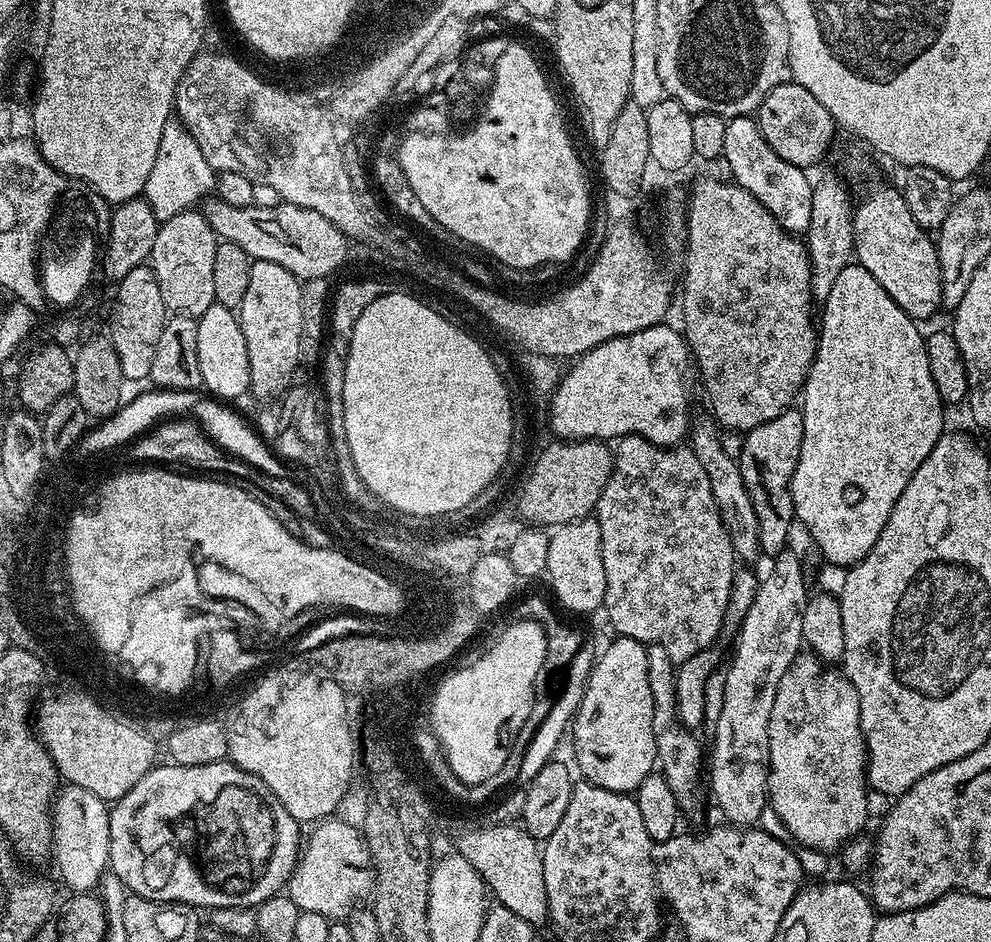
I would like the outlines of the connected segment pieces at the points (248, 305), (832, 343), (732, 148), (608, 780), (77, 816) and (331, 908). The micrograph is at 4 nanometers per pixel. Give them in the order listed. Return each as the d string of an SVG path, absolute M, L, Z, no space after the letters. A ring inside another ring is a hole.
M278 262L253 263L250 286L238 309L242 334L246 334L246 352L250 354L250 392L260 400L275 401L291 384L291 375L302 364L303 287L290 270Z
M859 262L848 264L846 270L842 270L842 274L838 274L828 297L822 301L822 308L824 308L824 317L819 317L818 320L816 357L812 359L812 365L802 389L804 437L798 466L794 470L792 479L792 510L795 519L799 523L800 520L804 523L805 530L812 535L813 542L820 547L821 554L830 563L837 564L840 570L844 570L858 563L862 558L866 558L866 554L870 554L874 542L878 542L878 534L882 534L882 526L886 526L890 514L896 509L898 498L902 498L902 490L906 490L906 486L910 482L910 478L914 478L918 466L922 466L922 462L926 462L930 450L934 450L934 446L946 431L946 425L944 425L946 405L940 399L938 386L934 386L934 377L930 375L930 358L926 358L926 346L924 345L926 336L923 331L920 333L921 325L912 317L907 316L902 310L902 306L898 306L898 302L894 302L894 298L890 298L890 294L886 294L886 290L882 290L882 286L878 286L878 278L874 278L874 274L870 274L870 270L863 268Z
M751 115L734 116L728 120L726 126L726 150L722 160L723 163L728 163L728 168L732 171L731 179L735 184L742 186L742 190L754 194L754 198L758 198L758 202L762 202L762 206L766 206L766 210L770 210L770 214L774 214L774 218L787 232L793 234L807 233L810 226L813 181L811 179L808 181L804 177L807 176L805 169L778 158L778 154L774 154L774 150L770 150L770 142L766 142L759 123Z
M617 635L597 655L589 674L581 706L570 727L570 739L576 747L575 767L585 781L606 790L635 793L647 776L657 767L656 728L654 727L654 698L650 694L650 678L646 678L648 649L641 641L629 636Z
M68 784L57 791L52 806L52 845L56 868L72 894L88 894L99 889L110 868L109 805L98 794Z
M325 818L315 825L312 833L307 833L300 855L296 858L296 869L286 885L286 895L300 908L301 912L322 914L329 922L340 922L352 915L361 902L373 895L376 886L376 874L372 867L372 855L368 852L361 829L344 820Z

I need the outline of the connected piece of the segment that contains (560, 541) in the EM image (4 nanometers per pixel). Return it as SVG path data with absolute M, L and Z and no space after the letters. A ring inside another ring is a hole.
M585 518L559 525L548 537L546 567L550 569L550 583L556 583L550 590L551 595L560 608L569 608L572 612L599 609L606 594L606 566L602 566L602 530L598 522Z

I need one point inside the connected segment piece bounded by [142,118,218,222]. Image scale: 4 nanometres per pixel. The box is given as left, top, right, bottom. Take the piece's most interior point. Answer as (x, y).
(180, 177)

